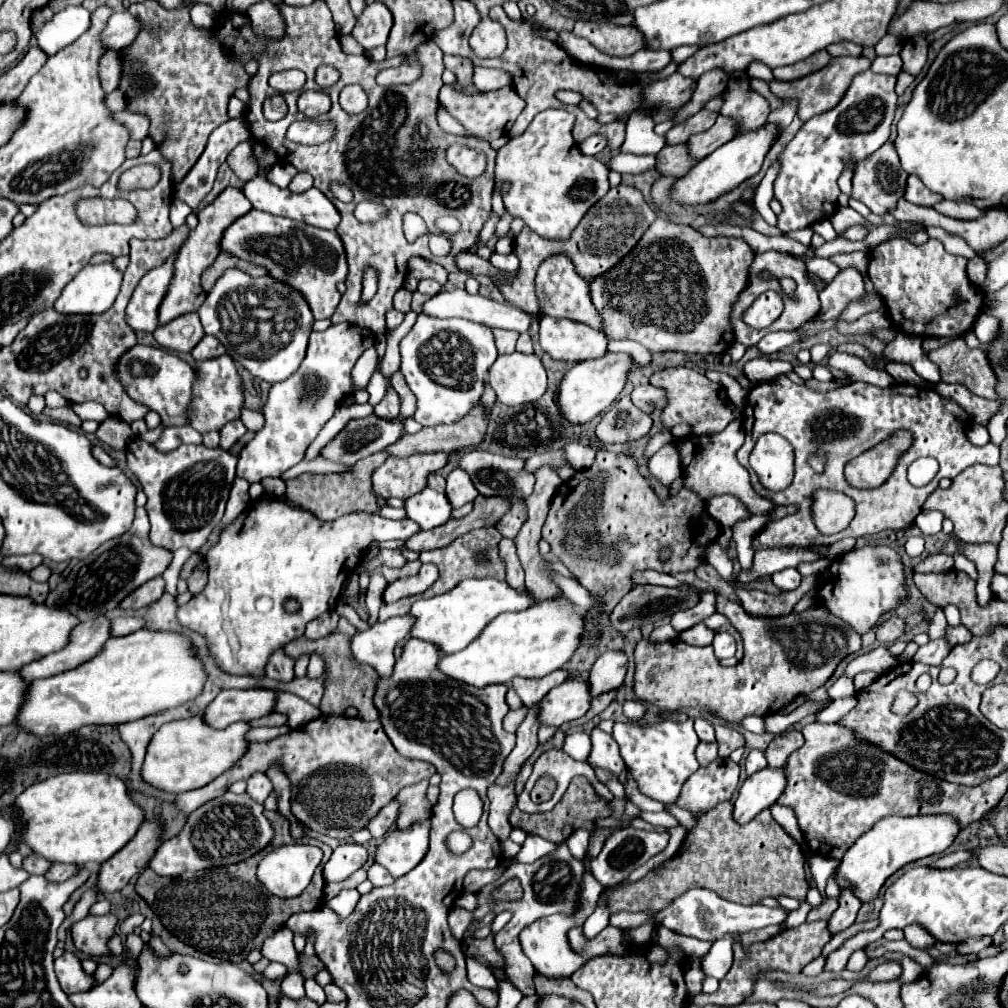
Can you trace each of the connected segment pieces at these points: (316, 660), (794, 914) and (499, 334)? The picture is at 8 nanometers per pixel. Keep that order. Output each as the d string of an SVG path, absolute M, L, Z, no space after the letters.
M316 653L310 657L310 665L308 665L308 677L320 677L324 673L324 659Z
M802 901L796 911L790 911L790 915L788 915L788 927L798 927L800 923L804 923L810 909L812 909L812 907L810 907L806 901Z
M492 329L492 333L494 333L496 347L498 347L500 355L508 355L508 353L514 351L514 345L516 345L519 333L516 333L516 331L504 331L504 329Z

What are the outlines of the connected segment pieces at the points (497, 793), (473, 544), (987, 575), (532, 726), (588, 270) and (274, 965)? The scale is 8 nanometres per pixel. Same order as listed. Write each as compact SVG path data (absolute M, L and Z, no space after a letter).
M514 773L510 777L508 785L490 785L488 787L488 801L490 801L488 825L500 841L506 841L510 837L510 831L512 831L508 817L512 813L512 807L516 805L516 793L514 793L516 775L518 773Z
M484 527L484 529L476 529L476 531L470 531L466 535L462 535L460 539L456 539L452 545L448 547L442 547L442 549L436 549L436 551L424 551L420 553L420 561L422 563L434 563L438 569L440 569L440 579L422 594L404 597L392 605L386 605L382 603L380 607L380 615L378 615L378 621L386 621L394 615L406 615L410 611L410 605L414 601L419 599L428 599L436 597L444 591L450 591L454 589L460 581L468 579L468 577L496 577L496 579L504 579L504 563L502 559L498 557L498 541L502 539L500 531L496 531L496 527Z
M956 541L958 553L962 553L964 557L968 557L978 571L978 579L976 579L976 593L978 593L978 603L984 605L992 599L992 591L990 591L990 581L994 575L994 563L996 563L996 555L998 555L998 545L994 543L964 543L964 541Z
M534 705L528 709L524 721L520 723L516 731L516 747L514 751L508 755L508 759L504 761L504 771L502 775L496 779L496 783L504 783L504 779L508 779L508 775L512 771L518 771L522 767L522 763L534 753L534 749L538 747L538 729L540 729L540 721L538 721L538 713L540 707Z
M618 185L610 189L578 223L578 227L572 231L568 239L544 239L538 233L534 233L530 227L524 227L520 235L514 241L516 255L520 257L520 273L516 279L508 283L500 283L504 287L522 287L518 295L534 295L534 277L536 269L542 263L542 259L548 259L548 255L564 253L576 263L576 271L580 271L580 277L592 279L592 275L598 275L600 271L608 271L608 267L614 267L618 259L622 259L638 241L640 235L650 227L650 223L656 219L654 211L646 205L642 193L628 185Z
M271 962L269 966L263 971L263 975L268 978L275 980L277 978L283 977L287 969L284 965L277 962Z

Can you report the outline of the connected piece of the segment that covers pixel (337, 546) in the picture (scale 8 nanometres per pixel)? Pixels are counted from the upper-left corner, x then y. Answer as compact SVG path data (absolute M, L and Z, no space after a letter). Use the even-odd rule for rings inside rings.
M280 501L272 503L252 503L236 523L228 525L222 535L220 543L208 551L208 565L210 565L210 579L206 589L200 595L194 595L186 605L178 609L178 621L192 631L202 633L208 643L210 651L216 657L222 671L232 675L264 675L264 663L268 655L276 651L276 647L284 647L296 637L304 635L304 627L308 621L316 619L324 611L330 611L336 605L336 599L342 591L344 581L348 575L360 565L362 553L368 549L372 541L388 541L388 539L402 539L408 541L420 527L410 521L390 521L380 517L378 513L352 513L344 515L334 521L320 521L314 513L296 511ZM294 597L300 603L298 613L284 611L284 599Z

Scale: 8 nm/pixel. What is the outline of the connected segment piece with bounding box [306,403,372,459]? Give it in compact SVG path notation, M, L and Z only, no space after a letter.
M358 403L340 405L336 409L336 413L332 415L332 419L324 425L320 435L316 437L316 441L308 447L306 459L314 459L316 451L320 451L328 441L332 441L336 437L336 433L340 433L350 419L356 419L356 417L362 417L362 415L370 415L370 413L372 413L372 405L368 405L368 403L364 403L364 405L358 405Z

